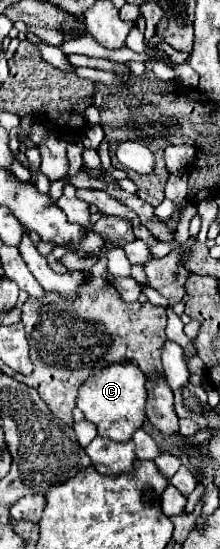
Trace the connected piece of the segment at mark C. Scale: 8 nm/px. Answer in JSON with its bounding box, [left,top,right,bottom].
[77,364,145,442]

